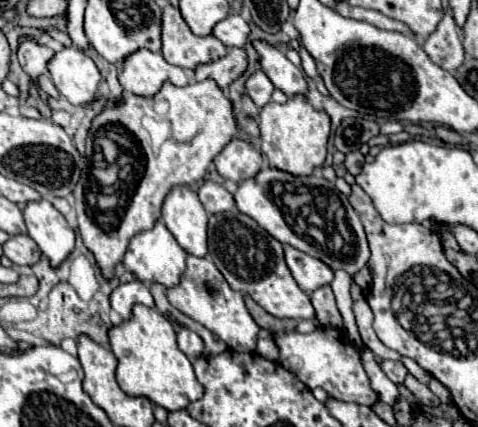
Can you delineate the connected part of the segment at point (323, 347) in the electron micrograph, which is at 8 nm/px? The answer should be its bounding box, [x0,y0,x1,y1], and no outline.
[276,327,378,407]

